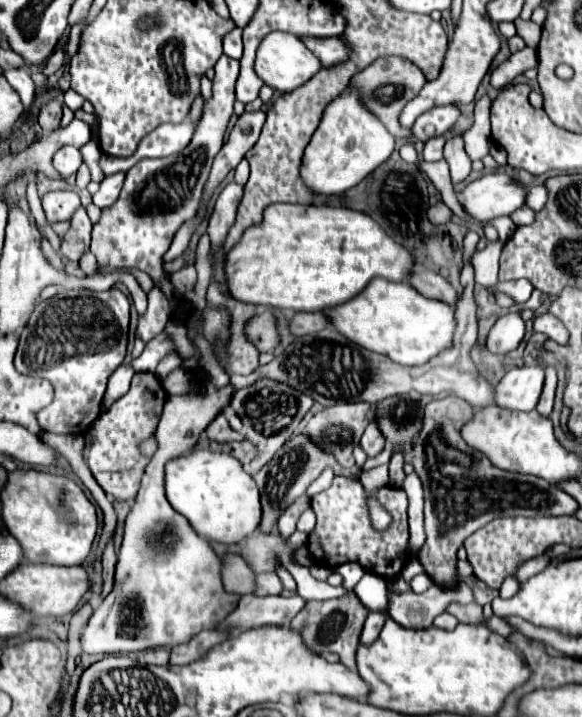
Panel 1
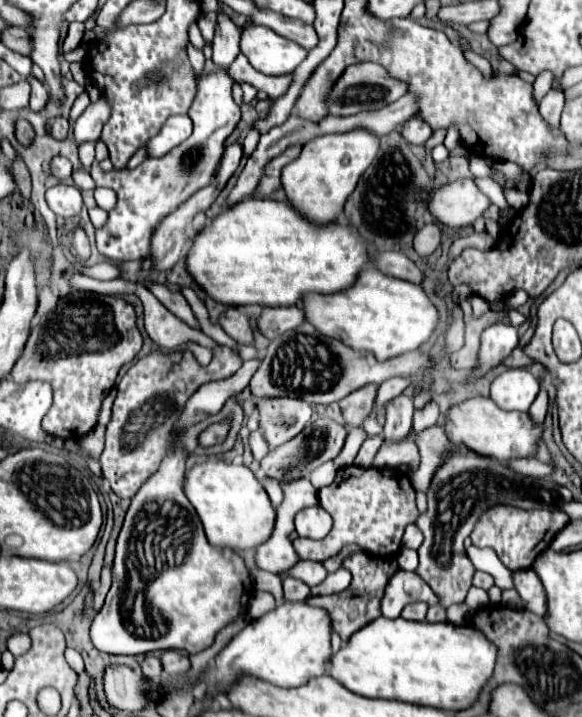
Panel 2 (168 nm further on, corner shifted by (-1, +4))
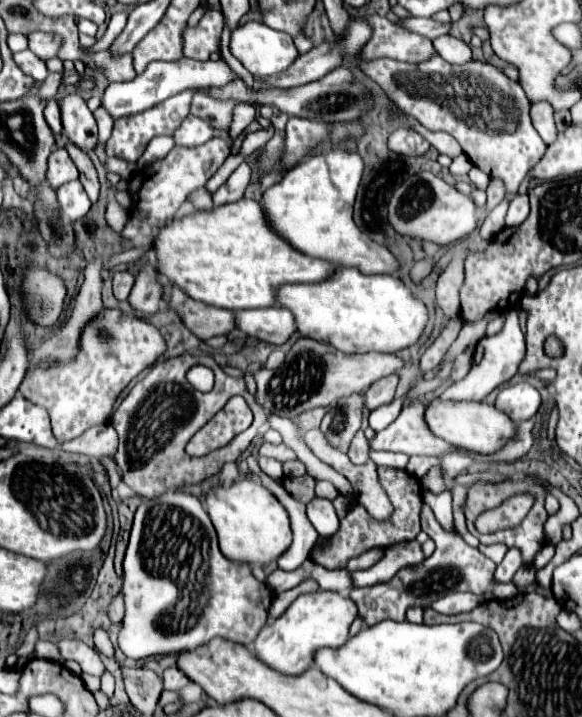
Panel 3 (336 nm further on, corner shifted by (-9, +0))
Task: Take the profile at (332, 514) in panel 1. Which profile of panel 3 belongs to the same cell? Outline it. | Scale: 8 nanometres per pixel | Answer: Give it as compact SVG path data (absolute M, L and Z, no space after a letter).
M379 467L379 479L383 489L387 491L395 511L391 515L391 519L387 521L375 521L373 517L369 517L369 513L363 507L355 507L353 511L347 513L345 519L341 519L339 531L333 535L331 539L331 547L325 549L315 549L313 551L313 559L325 567L325 569L345 569L347 561L353 557L359 557L361 553L375 549L375 547L389 547L401 541L411 541L417 537L417 533L421 531L419 527L419 511L421 511L421 483L417 481L417 477L409 475L405 469L395 469L395 467Z

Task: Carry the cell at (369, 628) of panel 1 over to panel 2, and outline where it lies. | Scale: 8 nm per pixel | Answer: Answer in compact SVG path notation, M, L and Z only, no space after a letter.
M399 569L387 583L385 595L381 599L381 615L387 619L397 619L401 609L415 601L427 601L433 605L437 603L437 595L417 573Z

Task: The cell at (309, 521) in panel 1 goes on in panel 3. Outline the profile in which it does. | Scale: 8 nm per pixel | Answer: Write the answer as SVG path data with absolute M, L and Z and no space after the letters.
M313 499L307 505L307 517L319 535L335 535L339 529L339 517L329 499Z

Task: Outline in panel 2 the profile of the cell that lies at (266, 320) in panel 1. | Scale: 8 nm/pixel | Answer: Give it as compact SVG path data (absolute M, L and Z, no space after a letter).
M229 307L219 317L219 325L231 339L237 341L237 345L253 345L253 329L249 317L241 313L237 307Z

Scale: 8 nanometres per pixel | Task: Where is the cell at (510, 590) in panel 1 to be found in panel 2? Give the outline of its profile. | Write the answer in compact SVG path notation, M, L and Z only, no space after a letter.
M521 569L513 573L513 581L515 581L515 589L523 599L523 605L527 609L531 609L535 615L543 615L543 611L547 609L545 605L545 591L543 585L539 581L539 577L535 575L533 569Z

